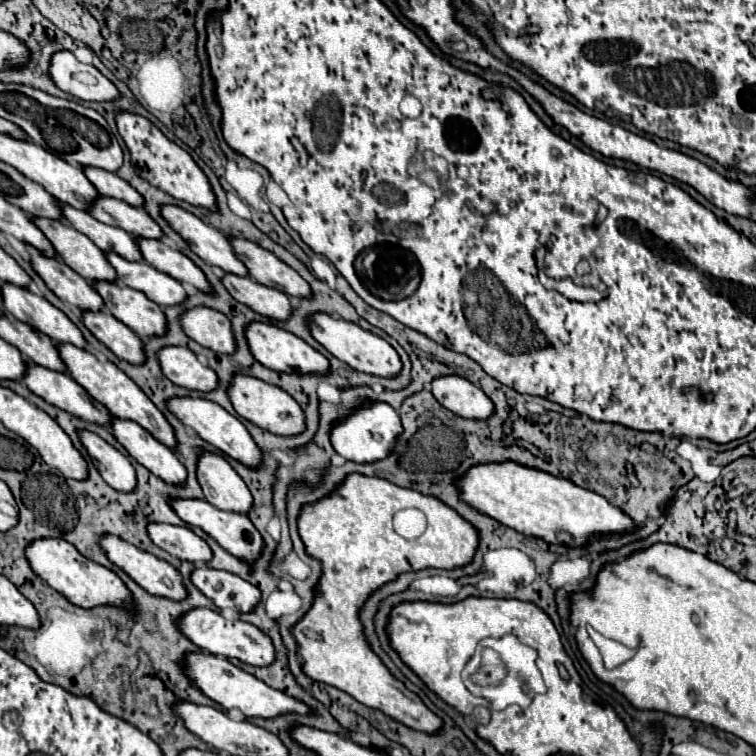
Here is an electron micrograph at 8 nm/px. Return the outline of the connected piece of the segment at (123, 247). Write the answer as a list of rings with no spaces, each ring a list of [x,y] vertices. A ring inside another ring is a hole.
[[[61,204],[65,210],[65,220],[79,232],[83,232],[87,238],[91,238],[103,252],[115,252],[125,260],[143,260],[143,254],[139,250],[137,240],[131,234],[125,234],[125,230],[117,230],[115,226],[105,226],[103,222],[97,222],[89,212],[77,210],[73,206]]]

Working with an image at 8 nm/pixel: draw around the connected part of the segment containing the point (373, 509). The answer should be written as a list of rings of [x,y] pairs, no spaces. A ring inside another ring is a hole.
[[[351,474],[335,494],[303,506],[299,534],[307,554],[323,564],[315,604],[293,628],[293,636],[301,646],[301,658],[305,658],[305,674],[351,694],[369,708],[381,710],[395,722],[425,734],[437,734],[443,728],[443,720],[415,692],[405,688],[371,650],[359,612],[377,588],[395,580],[399,574],[425,568],[453,570],[467,566],[477,552],[479,530],[435,496],[399,488],[383,478]],[[403,508],[417,508],[427,516],[427,530],[413,540],[399,536],[393,528],[393,514]]]

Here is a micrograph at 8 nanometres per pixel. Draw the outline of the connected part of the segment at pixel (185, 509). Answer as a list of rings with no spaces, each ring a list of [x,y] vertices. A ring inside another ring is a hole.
[[[173,500],[171,504],[173,504],[173,508],[175,508],[175,512],[179,514],[181,520],[185,520],[187,524],[197,526],[203,532],[207,532],[207,536],[211,536],[221,548],[225,548],[235,558],[239,558],[247,564],[253,564],[261,556],[265,542],[263,542],[261,534],[257,532],[257,528],[251,524],[251,520],[247,516],[217,510],[215,506],[209,506],[207,500]]]

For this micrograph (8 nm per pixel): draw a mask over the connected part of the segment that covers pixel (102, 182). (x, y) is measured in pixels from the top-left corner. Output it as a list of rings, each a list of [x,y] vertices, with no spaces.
[[[85,170],[85,176],[93,182],[93,186],[103,196],[115,198],[115,200],[121,200],[121,202],[127,202],[129,206],[143,208],[145,198],[133,186],[129,186],[123,178],[119,178],[117,174],[109,174],[107,170]]]

